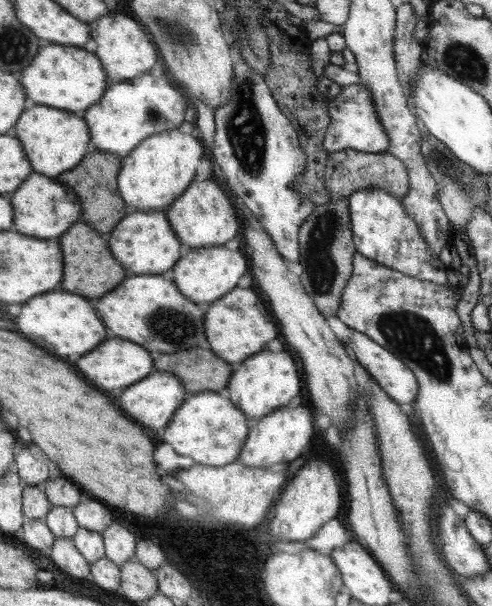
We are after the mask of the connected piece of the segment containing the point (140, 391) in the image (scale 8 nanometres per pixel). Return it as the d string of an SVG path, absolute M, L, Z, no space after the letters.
M155 370L147 378L137 383L137 387L129 387L129 391L125 391L125 395L121 395L121 399L117 403L121 403L121 407L125 407L125 411L129 411L129 415L133 415L133 419L137 419L137 423L157 431L157 429L168 427L172 422L173 414L180 409L180 405L188 393L176 375L167 371Z

